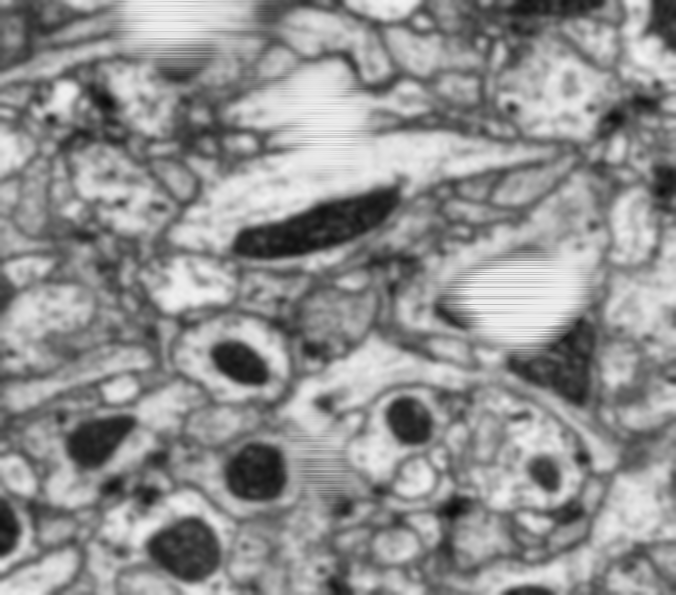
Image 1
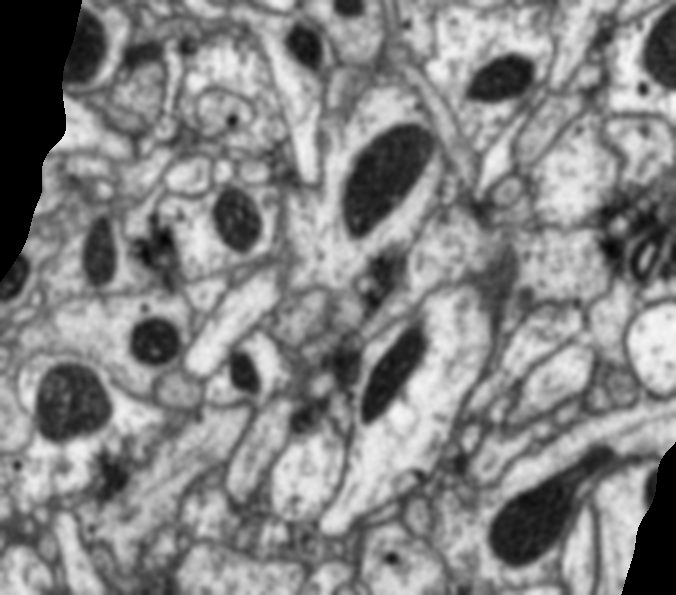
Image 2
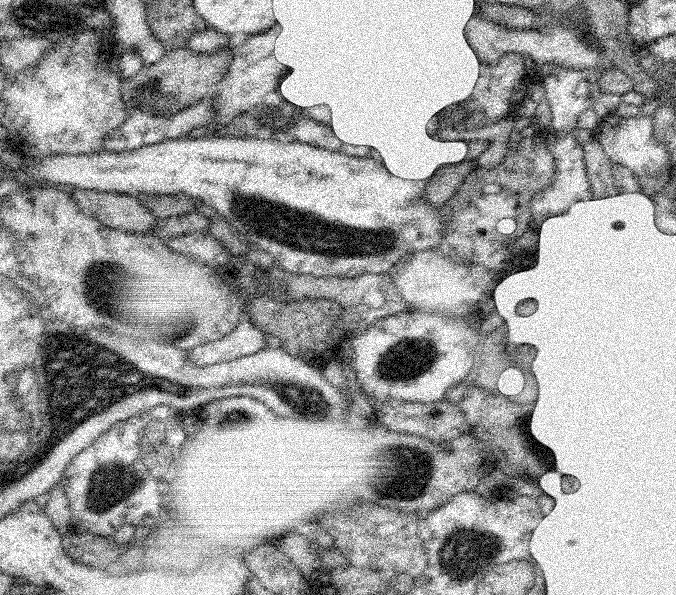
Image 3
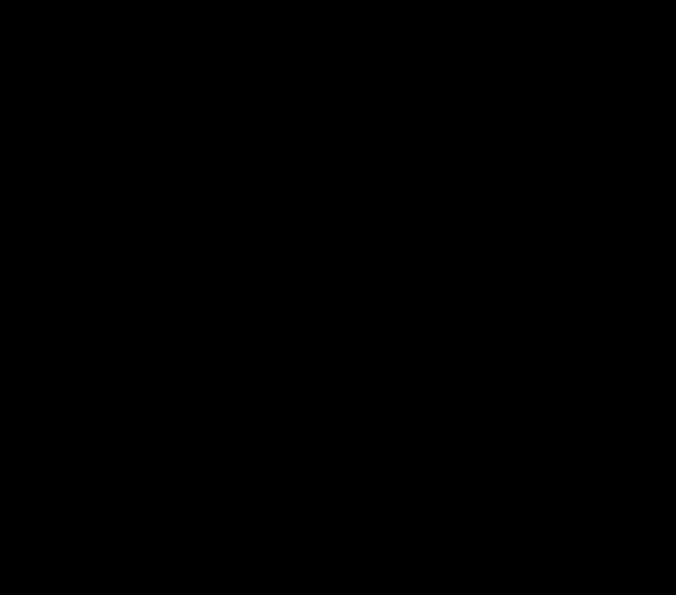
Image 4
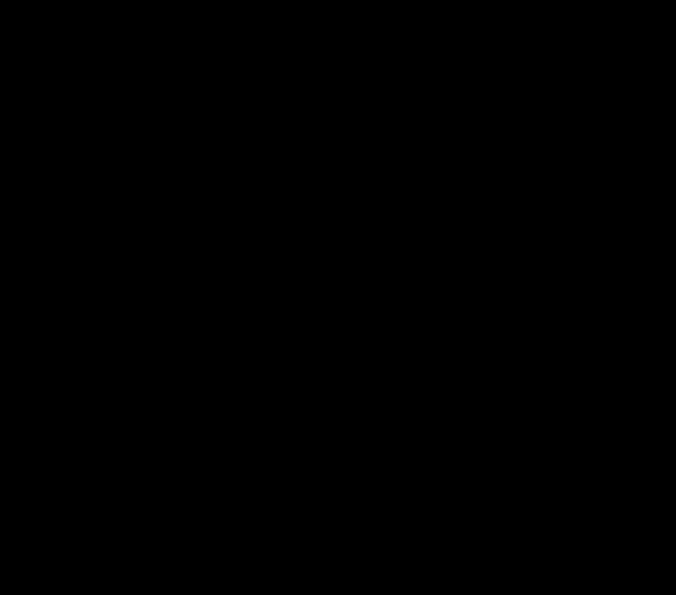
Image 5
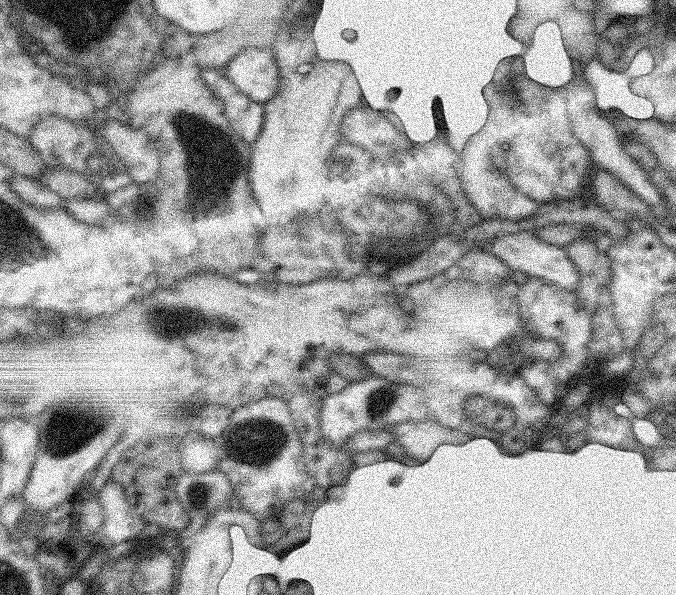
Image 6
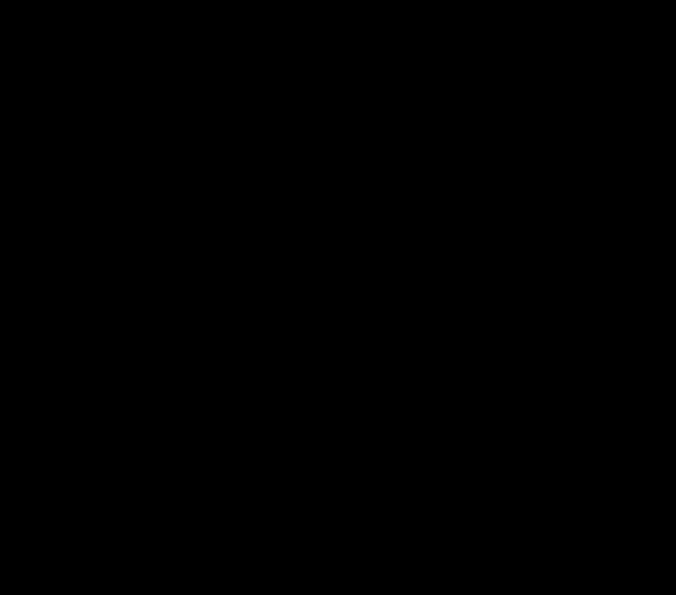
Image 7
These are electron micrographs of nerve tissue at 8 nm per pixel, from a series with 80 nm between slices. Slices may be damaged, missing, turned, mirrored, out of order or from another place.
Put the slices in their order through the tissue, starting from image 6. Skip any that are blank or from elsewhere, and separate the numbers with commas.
6, 2, 1, 3

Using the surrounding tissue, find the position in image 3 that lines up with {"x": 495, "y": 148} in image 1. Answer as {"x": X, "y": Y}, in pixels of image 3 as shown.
{"x": 135, "y": 166}

